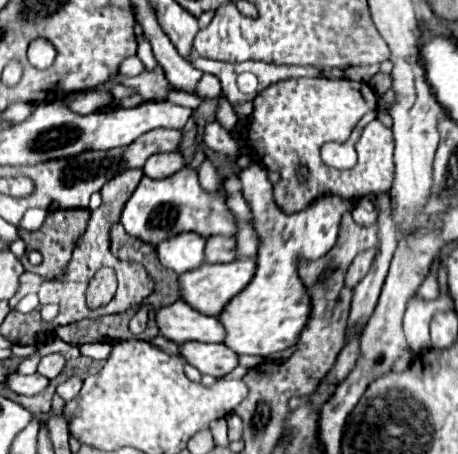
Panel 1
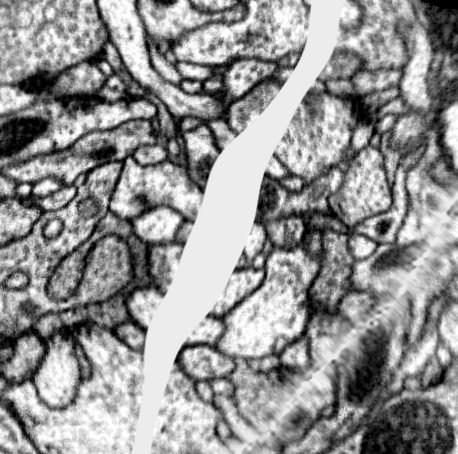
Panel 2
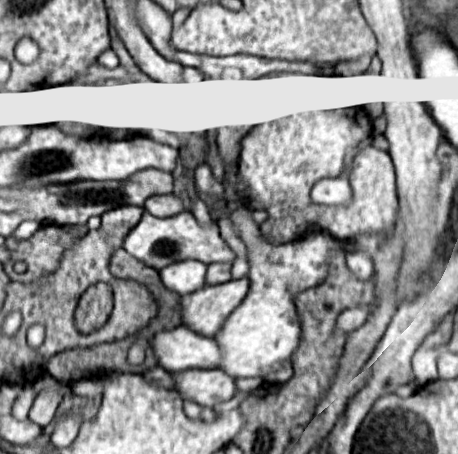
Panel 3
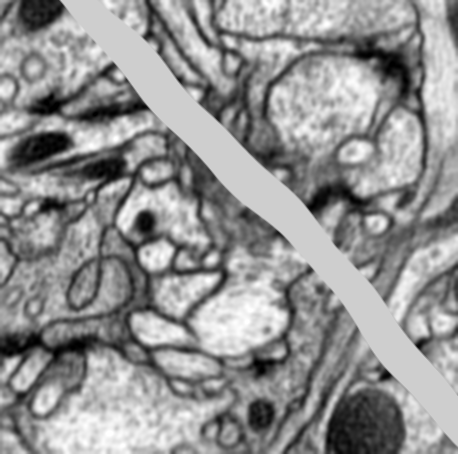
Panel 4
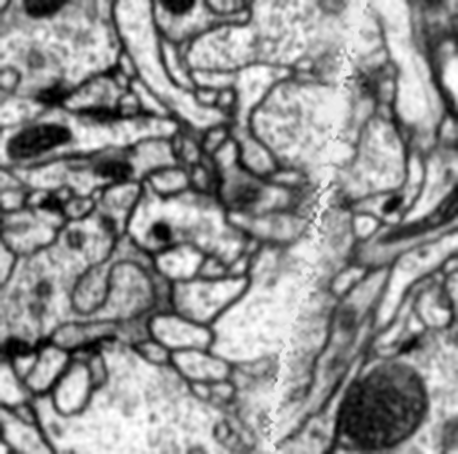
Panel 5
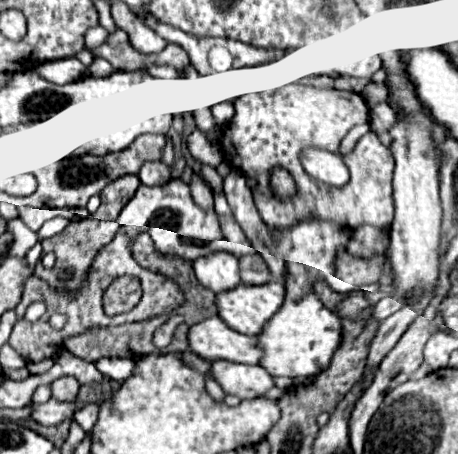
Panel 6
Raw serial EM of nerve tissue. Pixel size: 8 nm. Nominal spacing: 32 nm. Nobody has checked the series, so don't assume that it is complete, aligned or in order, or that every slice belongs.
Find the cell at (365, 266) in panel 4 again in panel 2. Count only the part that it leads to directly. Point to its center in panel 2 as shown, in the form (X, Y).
(354, 306)

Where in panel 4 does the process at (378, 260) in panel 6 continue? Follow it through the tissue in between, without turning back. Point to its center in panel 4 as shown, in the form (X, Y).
(265, 390)

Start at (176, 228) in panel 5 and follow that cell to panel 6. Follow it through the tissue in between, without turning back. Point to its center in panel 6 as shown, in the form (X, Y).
(156, 216)

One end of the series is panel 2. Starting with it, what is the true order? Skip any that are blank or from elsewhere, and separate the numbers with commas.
2, 5, 4, 3, 1, 6

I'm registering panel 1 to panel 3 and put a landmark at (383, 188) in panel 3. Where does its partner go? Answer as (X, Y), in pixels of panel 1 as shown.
(383, 156)

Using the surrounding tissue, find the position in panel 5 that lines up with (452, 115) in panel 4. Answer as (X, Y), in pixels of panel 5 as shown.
(428, 127)

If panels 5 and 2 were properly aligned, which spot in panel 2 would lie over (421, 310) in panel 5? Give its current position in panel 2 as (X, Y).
(449, 335)

